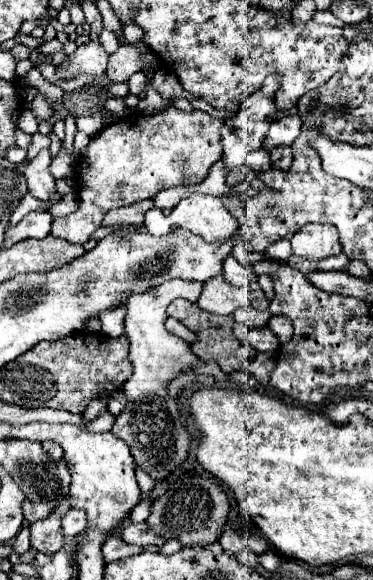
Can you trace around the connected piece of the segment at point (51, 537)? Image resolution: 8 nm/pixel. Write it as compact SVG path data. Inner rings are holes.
M66 498L60 508L48 516L46 520L40 520L40 522L34 522L30 524L30 532L32 532L32 548L36 552L42 552L42 554L56 554L62 544L64 544L64 536L62 536L62 530L60 530L60 520L62 516L70 510L70 498Z

